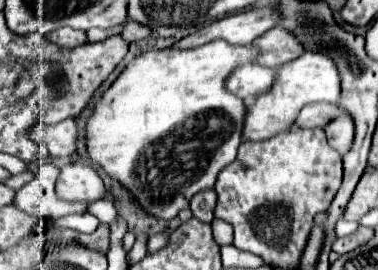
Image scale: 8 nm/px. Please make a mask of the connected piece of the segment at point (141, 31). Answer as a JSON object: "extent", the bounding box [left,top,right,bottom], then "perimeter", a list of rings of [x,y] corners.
{"extent":[121,20,151,42],"perimeter":[[[131,20],[123,24],[123,32],[121,32],[121,36],[123,36],[127,42],[141,40],[141,38],[145,38],[145,36],[149,36],[149,34],[151,34],[151,30],[149,30],[147,26],[141,26],[141,24],[131,22]]]}

